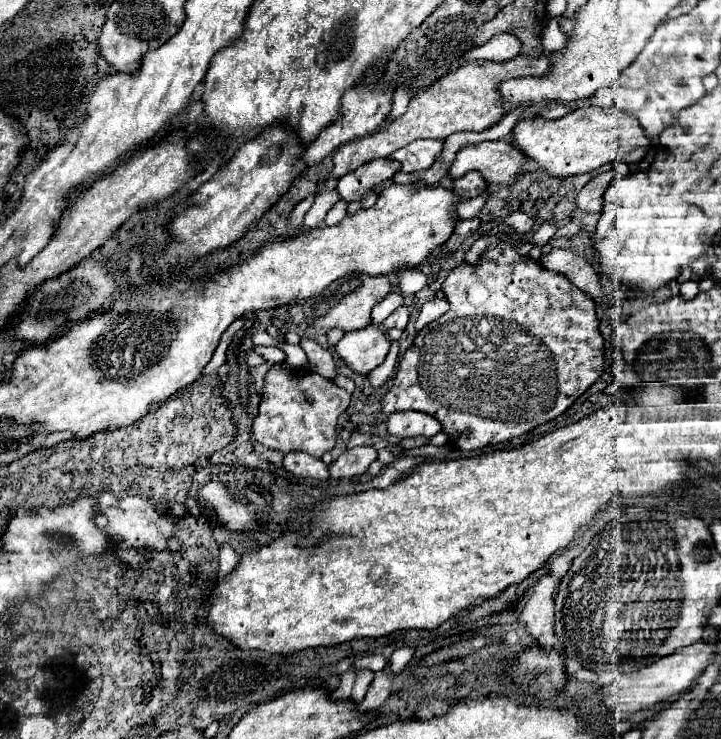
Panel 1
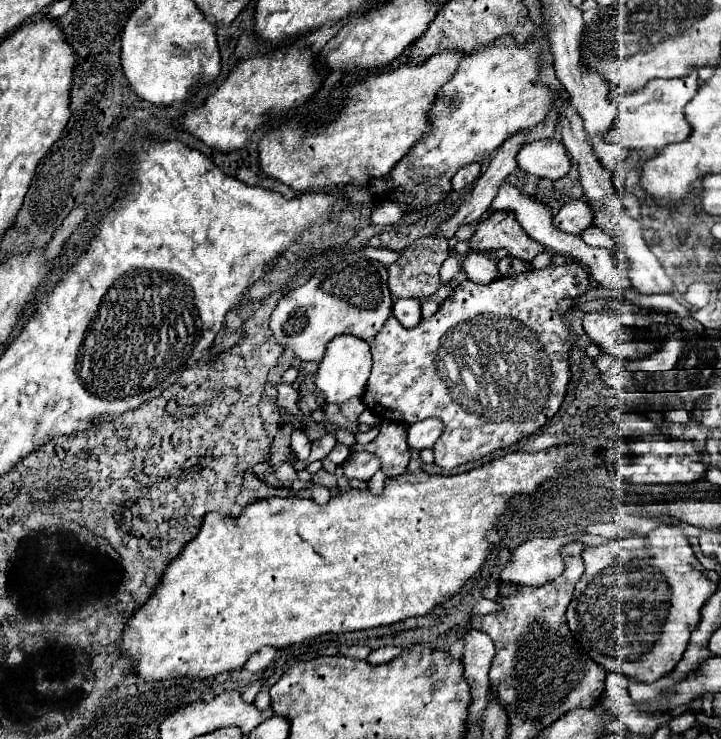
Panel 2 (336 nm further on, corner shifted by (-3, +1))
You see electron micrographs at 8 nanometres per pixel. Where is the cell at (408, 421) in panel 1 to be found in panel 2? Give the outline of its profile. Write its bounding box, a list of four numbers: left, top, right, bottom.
[408,419,442,451]

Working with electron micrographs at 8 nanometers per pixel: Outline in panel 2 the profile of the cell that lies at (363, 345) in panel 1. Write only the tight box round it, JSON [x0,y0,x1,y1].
[316,335,372,403]

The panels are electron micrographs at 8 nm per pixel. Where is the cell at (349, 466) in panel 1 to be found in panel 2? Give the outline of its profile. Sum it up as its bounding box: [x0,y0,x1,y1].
[342,453,380,481]

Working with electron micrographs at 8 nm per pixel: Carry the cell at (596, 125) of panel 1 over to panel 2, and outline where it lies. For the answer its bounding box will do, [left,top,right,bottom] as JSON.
[608,71,698,149]

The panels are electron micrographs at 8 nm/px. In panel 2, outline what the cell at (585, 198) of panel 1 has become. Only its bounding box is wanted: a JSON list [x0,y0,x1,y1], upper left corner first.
[552,199,594,235]

